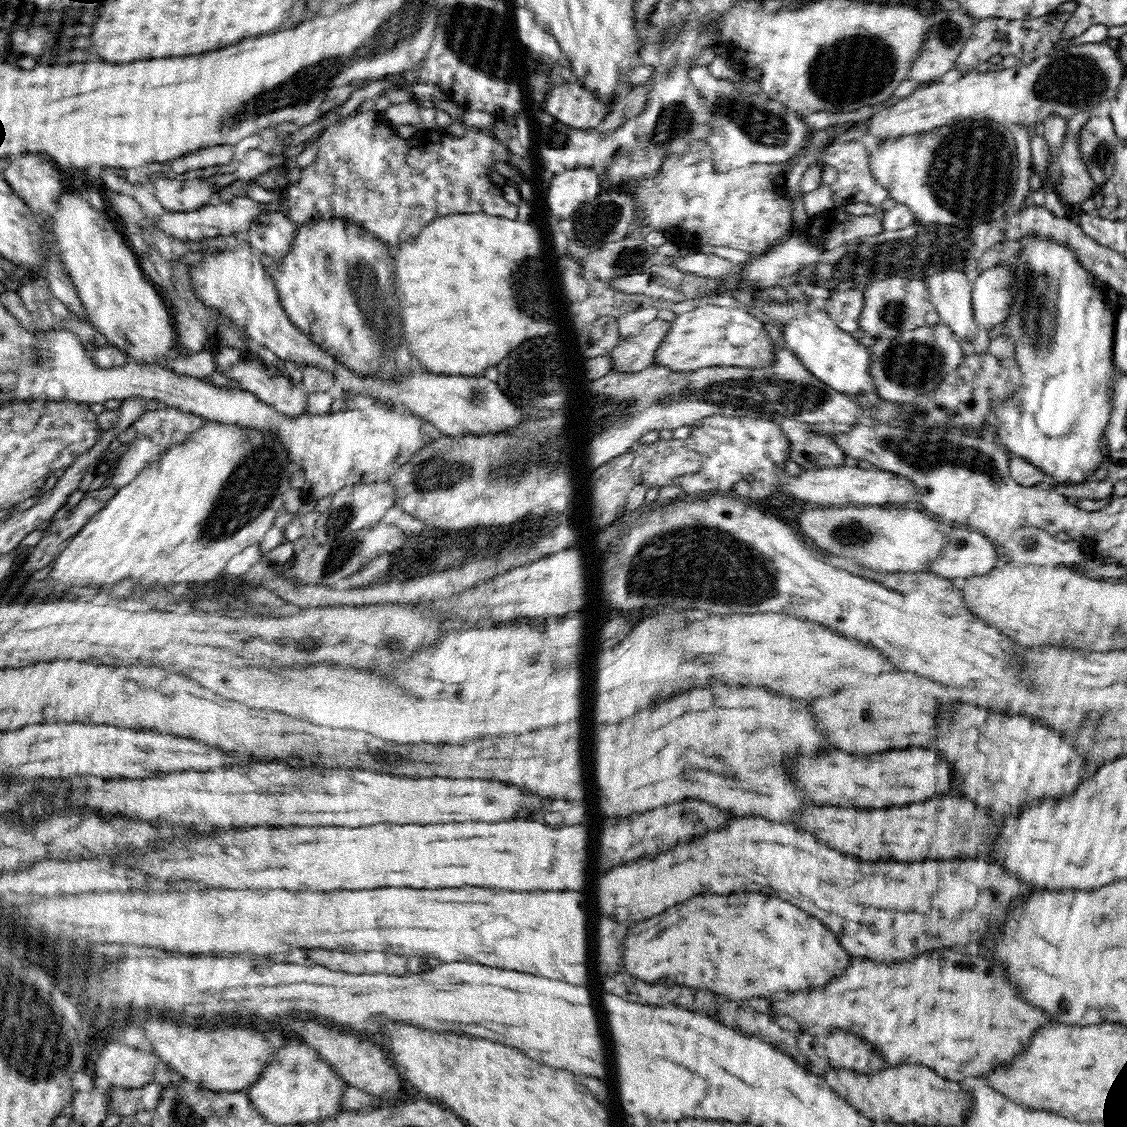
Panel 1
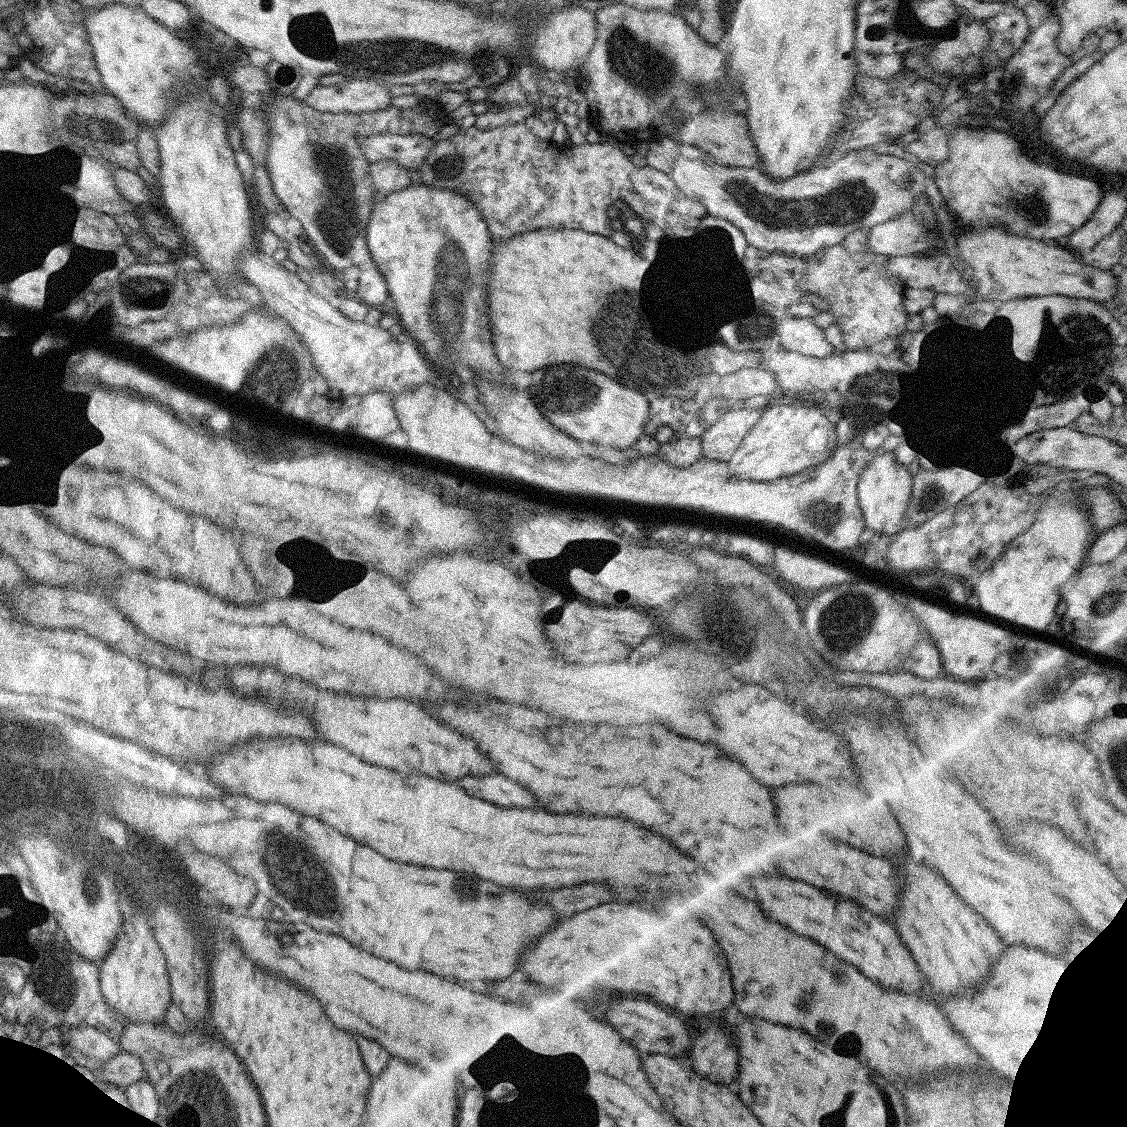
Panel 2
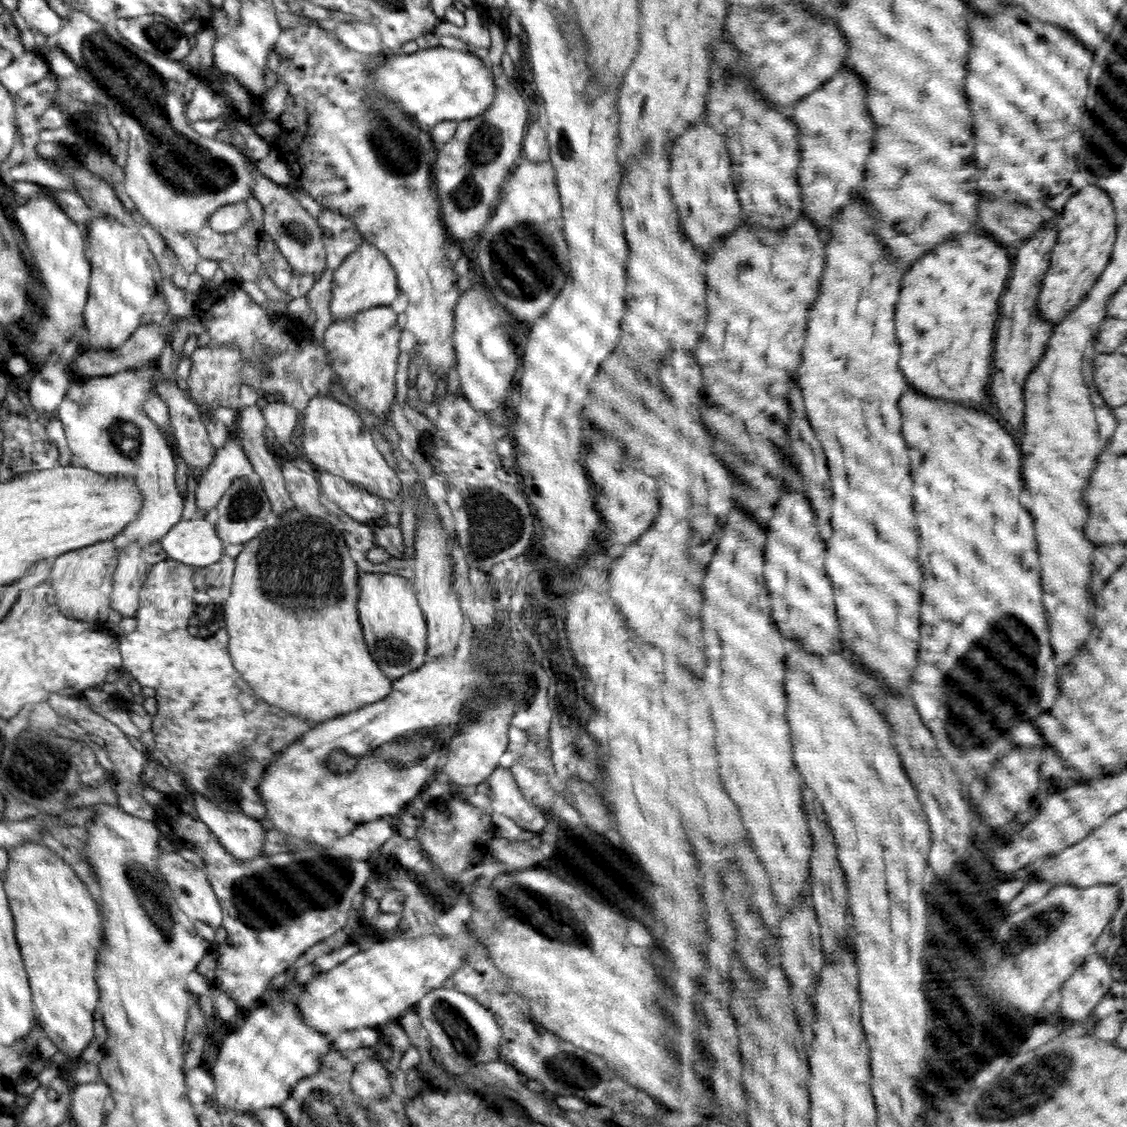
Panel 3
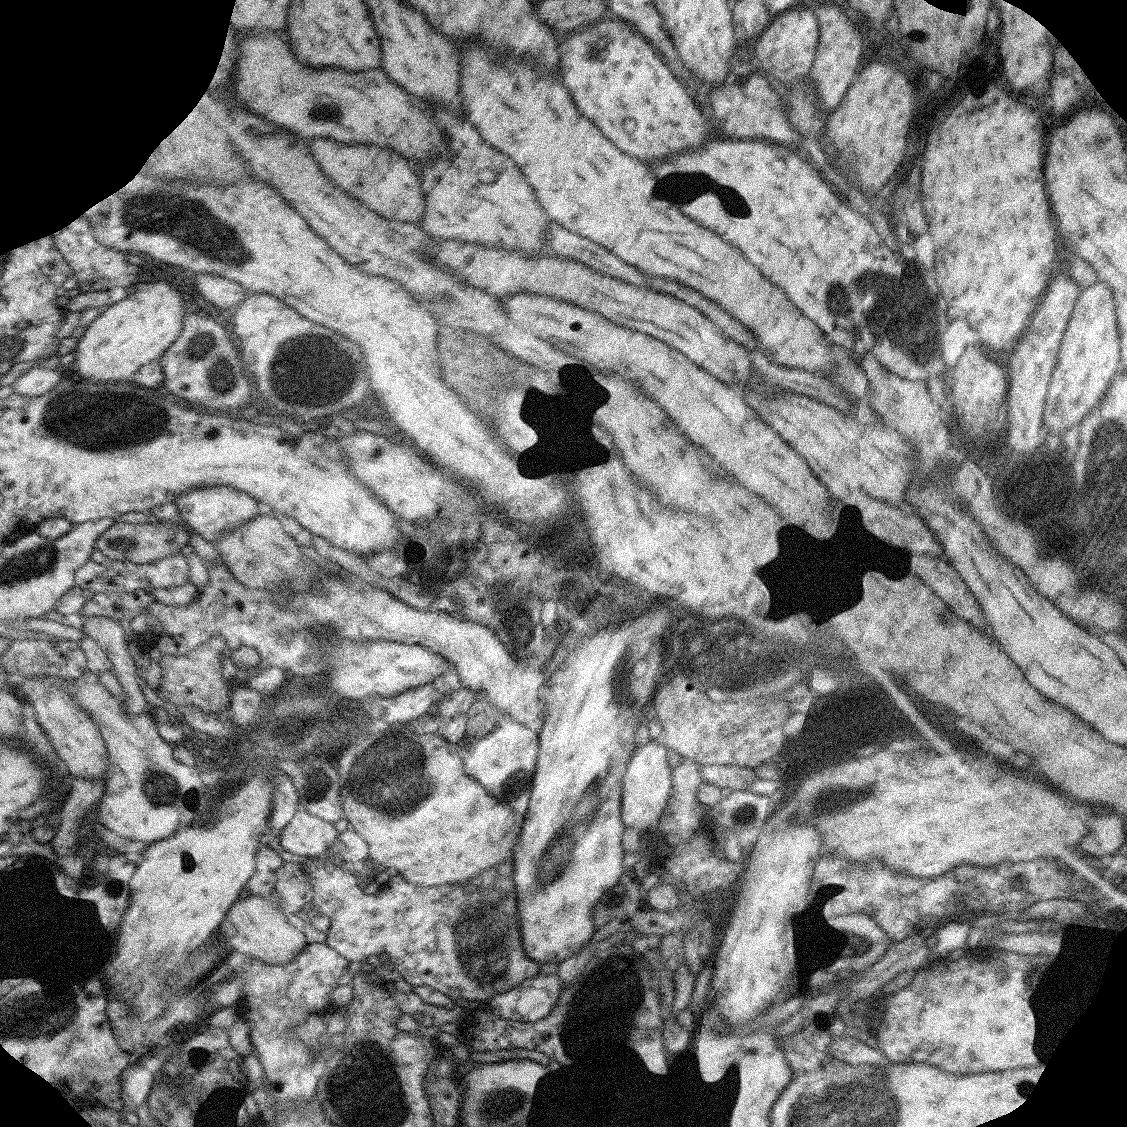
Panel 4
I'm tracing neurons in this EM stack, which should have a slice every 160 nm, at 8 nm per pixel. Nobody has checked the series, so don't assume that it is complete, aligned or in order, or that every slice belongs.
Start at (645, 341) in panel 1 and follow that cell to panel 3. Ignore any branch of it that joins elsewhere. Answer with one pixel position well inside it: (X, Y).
(364, 507)

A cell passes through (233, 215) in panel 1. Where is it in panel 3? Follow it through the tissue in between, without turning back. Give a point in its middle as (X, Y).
(241, 836)

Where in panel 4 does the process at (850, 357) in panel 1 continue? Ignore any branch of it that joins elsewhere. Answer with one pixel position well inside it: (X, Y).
(207, 513)

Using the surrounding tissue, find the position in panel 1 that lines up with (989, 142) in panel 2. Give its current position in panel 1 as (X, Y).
(798, 34)

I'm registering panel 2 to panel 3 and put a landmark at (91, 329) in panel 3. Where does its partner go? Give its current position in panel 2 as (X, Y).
(976, 216)

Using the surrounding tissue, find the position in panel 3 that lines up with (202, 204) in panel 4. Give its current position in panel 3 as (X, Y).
(587, 42)

